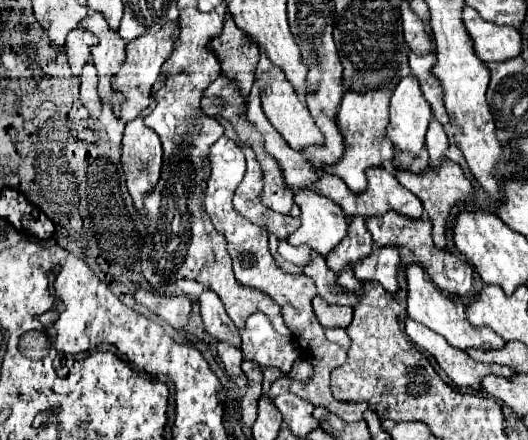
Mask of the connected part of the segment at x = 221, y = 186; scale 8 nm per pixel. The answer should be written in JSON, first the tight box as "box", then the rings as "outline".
{"box":[206,137,368,423],"outline":[[[220,137],[212,147],[210,147],[210,165],[212,165],[212,175],[210,175],[210,181],[208,181],[208,189],[206,189],[206,211],[210,213],[214,225],[218,231],[224,233],[226,237],[226,243],[228,243],[228,253],[232,257],[232,267],[234,267],[234,275],[238,279],[238,283],[250,287],[250,289],[256,289],[256,291],[262,291],[266,293],[270,299],[274,299],[276,305],[280,305],[282,309],[282,317],[284,317],[284,323],[292,329],[292,335],[294,335],[294,341],[298,341],[298,347],[300,351],[306,351],[306,357],[312,357],[312,365],[314,365],[314,375],[308,383],[296,383],[296,381],[290,381],[286,375],[277,379],[272,383],[270,391],[268,391],[268,397],[274,399],[278,397],[280,393],[294,393],[306,401],[310,401],[314,407],[326,407],[330,413],[338,415],[342,421],[346,423],[354,423],[354,421],[360,421],[362,419],[362,413],[368,409],[366,403],[358,403],[358,405],[350,405],[350,403],[342,403],[342,401],[336,401],[334,395],[331,393],[330,387],[330,375],[333,369],[342,366],[347,359],[347,351],[344,351],[340,345],[336,343],[330,343],[324,335],[324,327],[318,323],[314,311],[312,311],[312,297],[316,295],[316,285],[310,277],[306,275],[288,275],[284,271],[280,271],[274,261],[272,261],[272,255],[268,251],[268,233],[250,223],[248,219],[244,219],[242,215],[238,215],[234,209],[232,209],[232,195],[238,187],[238,183],[242,181],[244,177],[244,171],[246,171],[246,163],[244,163],[244,153],[242,149],[226,139],[226,137]]]}

